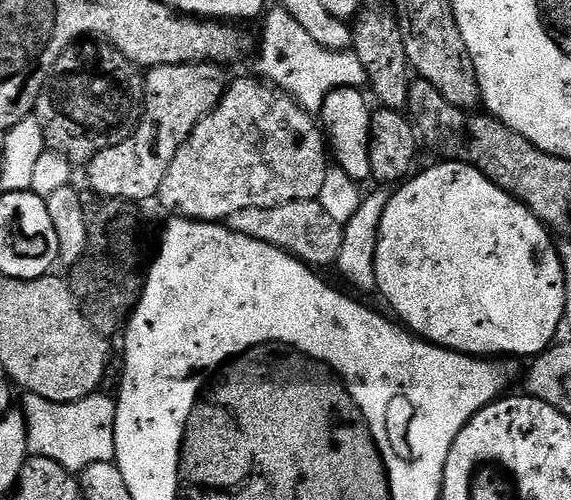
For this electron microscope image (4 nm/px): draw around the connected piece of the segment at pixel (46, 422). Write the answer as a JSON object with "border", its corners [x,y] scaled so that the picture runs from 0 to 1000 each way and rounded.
{"border":[[[49,784],[37,802],[46,834],[47,886],[60,912],[86,914],[126,946],[142,946],[156,930],[200,924],[203,906],[203,800],[168,786],[142,802],[81,802]]]}

